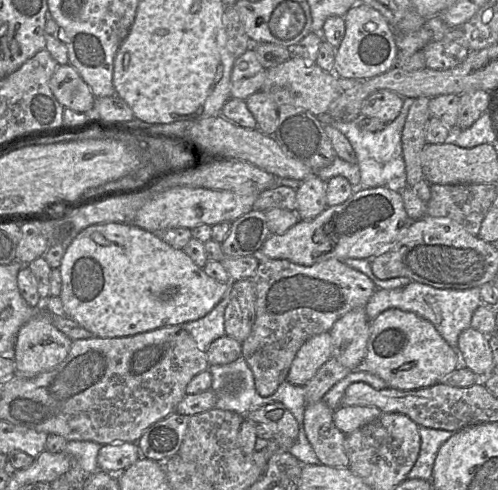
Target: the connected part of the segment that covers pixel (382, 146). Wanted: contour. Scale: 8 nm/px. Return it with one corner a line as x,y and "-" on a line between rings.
405,97
403,107
398,117
394,121
388,123
383,130
377,132
361,129
357,121
349,123
339,122
328,113
317,116
324,126
331,125
343,133
349,140
357,157
357,163
352,164
337,156
329,166
315,171
317,175
324,181
328,181
332,177
343,176
354,187
354,192
379,186
393,186
393,184
397,182
404,181
406,168
401,138
404,124
413,101
414,98

